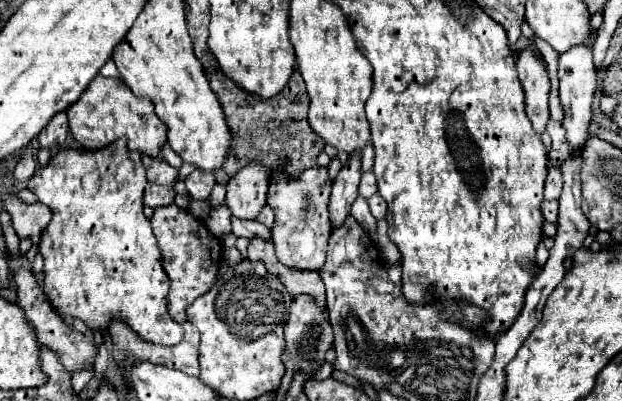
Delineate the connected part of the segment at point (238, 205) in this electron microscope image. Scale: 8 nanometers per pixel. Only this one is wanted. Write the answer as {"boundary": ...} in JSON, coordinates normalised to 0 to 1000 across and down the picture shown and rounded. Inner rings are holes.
{"boundary":[[[413,414],[387,424],[381,444],[365,454],[365,514],[371,534],[387,549],[410,549],[429,509],[429,469],[426,424],[413,424]]]}

